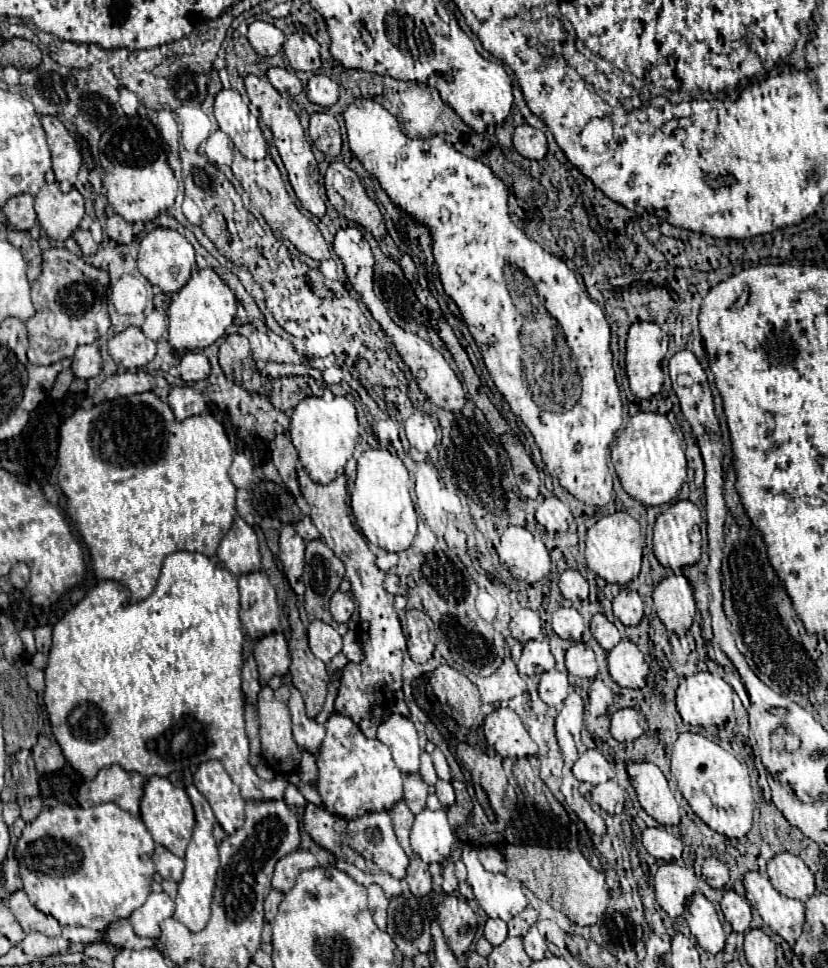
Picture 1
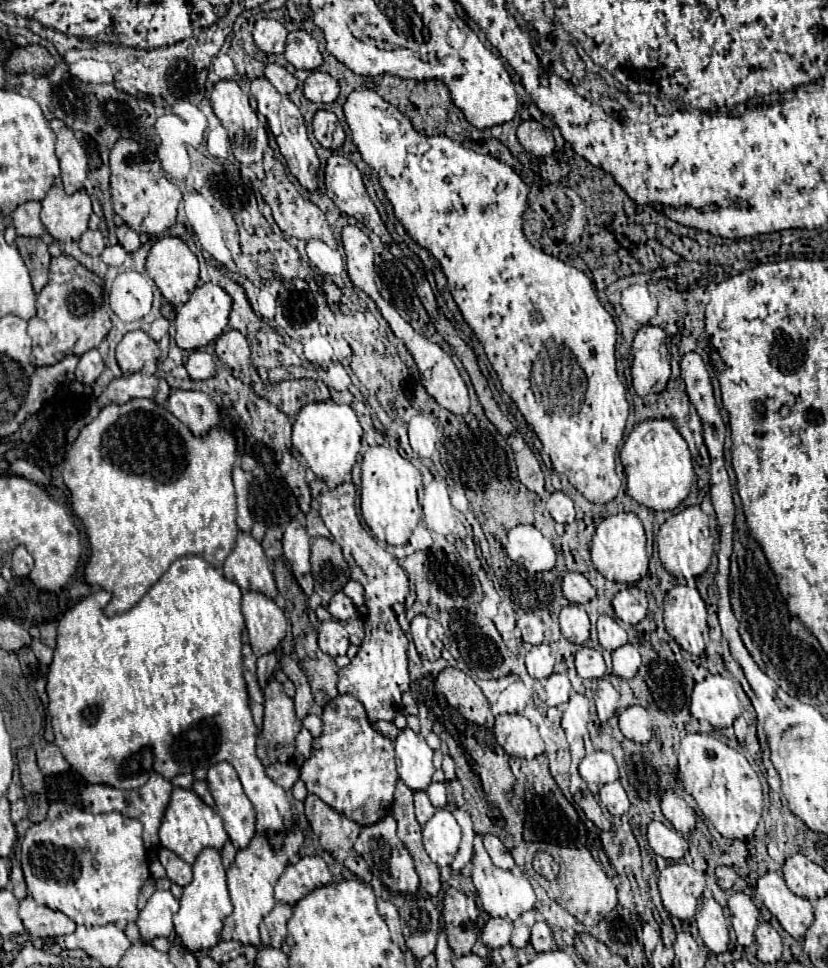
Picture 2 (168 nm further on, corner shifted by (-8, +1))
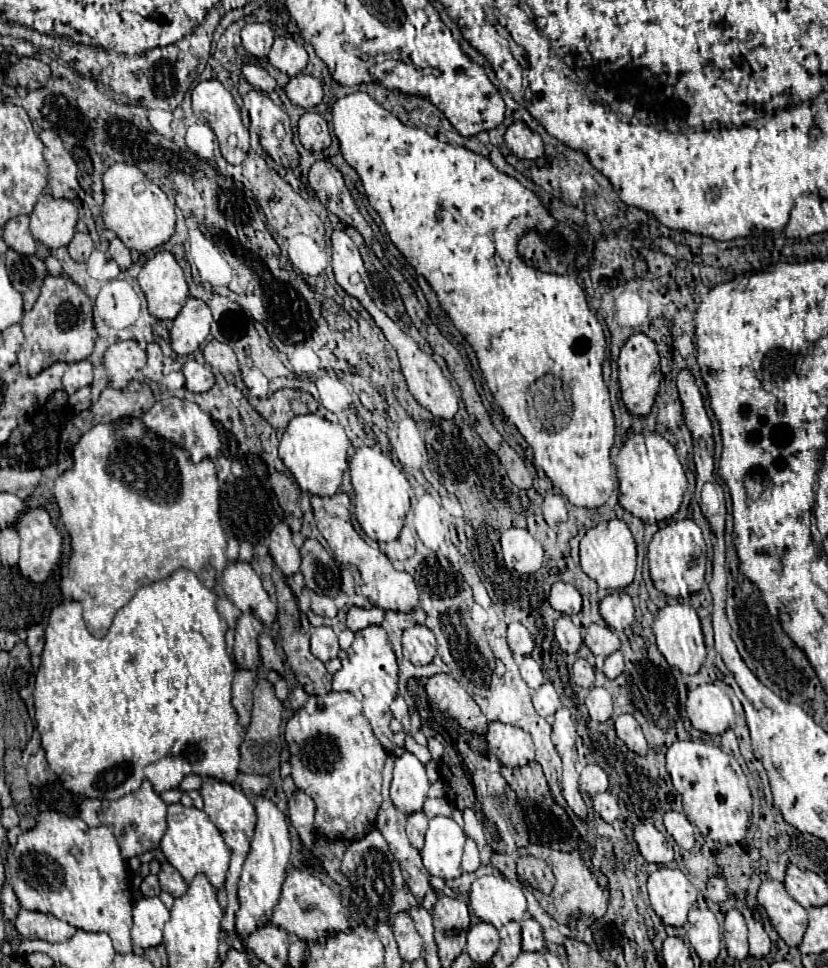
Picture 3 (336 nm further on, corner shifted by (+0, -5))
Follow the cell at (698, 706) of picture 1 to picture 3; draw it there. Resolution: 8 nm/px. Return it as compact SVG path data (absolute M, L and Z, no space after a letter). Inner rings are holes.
M701 684L689 692L687 716L693 728L707 734L723 734L735 718L731 698L715 684Z

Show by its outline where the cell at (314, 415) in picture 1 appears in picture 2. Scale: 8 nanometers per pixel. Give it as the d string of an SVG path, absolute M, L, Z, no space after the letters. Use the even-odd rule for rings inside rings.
M313 402L305 404L295 418L293 448L305 458L307 466L319 480L323 480L329 488L335 488L339 484L353 484L351 472L359 456L361 434L363 428L359 426L357 414L351 406L335 402Z

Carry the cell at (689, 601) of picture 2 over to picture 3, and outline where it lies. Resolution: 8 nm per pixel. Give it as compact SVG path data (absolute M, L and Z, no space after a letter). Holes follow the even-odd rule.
M675 602L675 604L667 604L665 608L661 608L655 616L653 632L655 632L655 638L657 638L659 652L665 656L665 660L673 668L677 668L683 674L697 674L699 672L699 668L705 662L707 652L705 652L705 642L703 642L699 616L689 604Z

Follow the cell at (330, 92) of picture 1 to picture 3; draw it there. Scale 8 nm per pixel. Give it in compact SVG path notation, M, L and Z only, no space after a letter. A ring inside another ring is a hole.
M297 74L289 80L289 84L285 86L285 92L289 96L289 100L295 106L301 106L305 110L317 106L323 100L323 88L321 82L313 76L305 76L305 74Z

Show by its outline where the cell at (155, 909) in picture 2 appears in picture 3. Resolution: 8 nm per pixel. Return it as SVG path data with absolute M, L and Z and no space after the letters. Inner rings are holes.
M141 898L133 904L133 926L131 926L131 940L135 946L151 948L161 944L163 926L169 920L169 910L165 904L153 898Z

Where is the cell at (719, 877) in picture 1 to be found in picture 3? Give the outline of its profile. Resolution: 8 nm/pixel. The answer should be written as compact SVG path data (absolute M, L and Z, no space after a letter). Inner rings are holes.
M719 876L709 878L709 882L707 882L707 894L709 894L709 898L713 902L725 902L727 900L727 884L725 884L725 880L719 878Z

